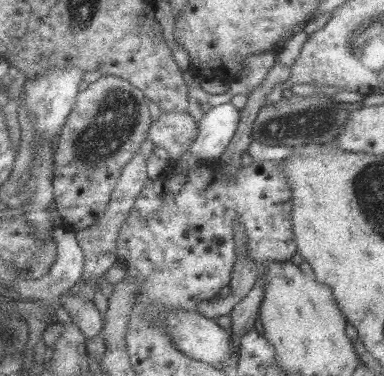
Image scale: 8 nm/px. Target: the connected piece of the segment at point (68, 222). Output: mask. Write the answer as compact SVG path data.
M101 75L91 82L85 90L78 92L71 112L60 131L59 141L54 152L52 173L52 198L63 226L73 234L88 229L103 216L111 193L122 174L122 169L140 151L140 144L147 139L152 122L147 101L142 91L127 83L125 79Z

